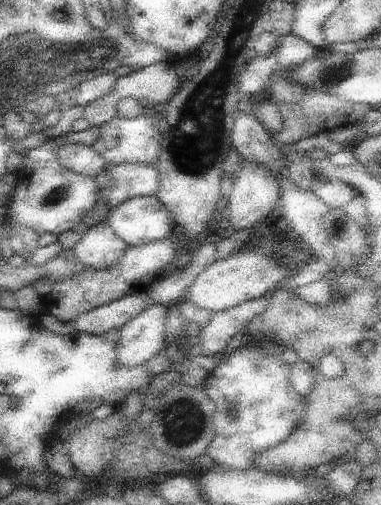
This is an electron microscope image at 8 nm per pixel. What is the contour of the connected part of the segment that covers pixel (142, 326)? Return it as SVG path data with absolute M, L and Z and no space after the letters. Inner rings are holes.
M152 302L122 328L116 349L118 364L124 368L147 364L164 348L169 310L166 304Z

